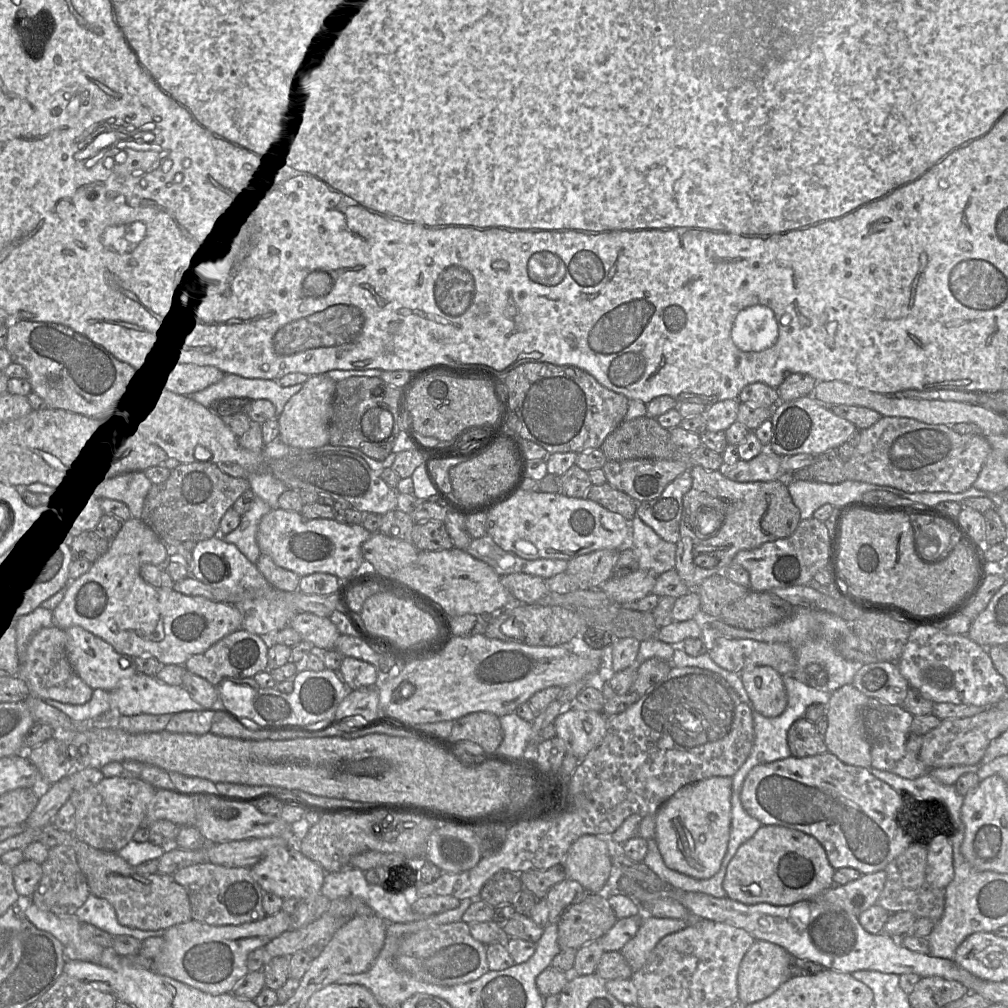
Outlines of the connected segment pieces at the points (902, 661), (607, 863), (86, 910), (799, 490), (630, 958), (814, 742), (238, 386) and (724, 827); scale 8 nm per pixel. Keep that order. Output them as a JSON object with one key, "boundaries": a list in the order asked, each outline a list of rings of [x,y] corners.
{"boundaries":[[[[914,627],[897,662],[909,686],[934,703],[990,707],[1007,697],[1004,677],[995,669],[987,649],[967,635],[946,634],[937,627]]],[[[585,834],[572,843],[561,864],[567,878],[579,882],[587,892],[604,893],[606,883],[612,875],[612,861],[603,835]]],[[[89,894],[75,916],[81,923],[91,924],[113,936],[130,936],[140,942],[148,938],[162,937],[167,931],[167,929],[142,931],[122,926],[117,920],[113,906],[107,900],[92,894]]],[[[814,480],[788,481],[787,488],[793,503],[800,511],[802,520],[812,518],[815,510],[825,504],[831,504],[841,509],[854,503],[869,502],[862,500],[867,491],[888,492],[886,486],[851,480],[845,480],[838,484],[820,483]]],[[[644,915],[636,935],[619,952],[634,973],[643,967],[650,953],[662,938],[684,929],[689,924],[682,919]]],[[[805,717],[796,720],[787,732],[787,744],[794,757],[814,756],[828,751],[814,722]]],[[[225,374],[223,379],[206,389],[195,393],[192,400],[206,408],[214,402],[227,398],[249,400],[269,400],[274,406],[278,418],[287,401],[300,391],[303,384],[281,387],[275,380],[244,378],[234,374]]],[[[713,776],[682,786],[659,807],[655,814],[655,841],[668,868],[697,879],[707,879],[719,870],[730,835],[731,793],[730,776]]]]}

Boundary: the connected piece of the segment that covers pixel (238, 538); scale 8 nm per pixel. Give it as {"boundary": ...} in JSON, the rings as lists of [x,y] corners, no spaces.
{"boundary":[[[255,495],[252,507],[241,516],[239,526],[231,533],[221,536],[226,543],[235,545],[238,550],[253,564],[256,564],[261,552],[257,544],[258,525],[271,507]]]}

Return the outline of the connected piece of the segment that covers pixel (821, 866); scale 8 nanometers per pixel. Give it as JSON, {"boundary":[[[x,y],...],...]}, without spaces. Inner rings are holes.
{"boundary":[[[762,825],[739,846],[727,866],[722,887],[726,897],[744,904],[791,905],[810,900],[834,885],[835,869],[821,843],[800,830]]]}

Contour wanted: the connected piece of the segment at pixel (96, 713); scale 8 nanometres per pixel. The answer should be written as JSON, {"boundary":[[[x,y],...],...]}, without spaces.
{"boundary":[[[94,689],[91,699],[82,705],[71,705],[51,699],[44,699],[45,703],[66,714],[75,722],[100,718],[112,711],[111,695],[103,689]]]}

